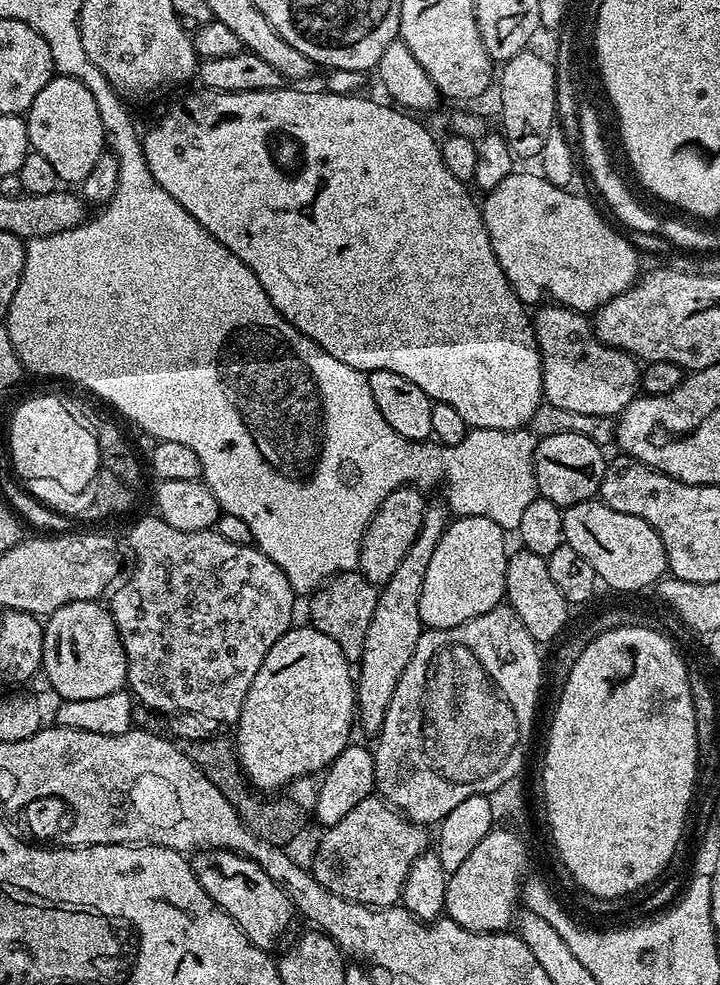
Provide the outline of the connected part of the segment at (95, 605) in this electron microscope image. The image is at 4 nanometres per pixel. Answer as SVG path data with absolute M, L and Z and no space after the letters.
M94 600L70 602L47 617L44 624L43 675L48 675L61 701L106 698L128 683L128 663L122 638L111 612Z

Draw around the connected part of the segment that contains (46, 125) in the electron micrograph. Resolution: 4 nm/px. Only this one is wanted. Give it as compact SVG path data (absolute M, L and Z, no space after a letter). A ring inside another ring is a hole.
M53 75L52 80L38 90L26 119L31 151L43 154L65 185L79 186L106 150L98 102L94 102L94 94L72 76Z

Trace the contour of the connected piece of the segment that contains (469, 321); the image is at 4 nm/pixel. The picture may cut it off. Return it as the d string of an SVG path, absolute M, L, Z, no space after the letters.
M285 86L275 88L274 90L254 90L253 92L199 90L200 92L194 93L193 96L186 97L181 102L180 108L170 109L148 133L146 131L143 133L142 139L144 141L146 166L150 170L150 174L154 174L154 182L158 182L158 186L162 186L162 190L166 190L166 194L170 194L170 198L174 198L174 202L178 202L187 210L214 239L222 242L222 246L230 249L243 264L250 266L250 270L258 278L258 282L262 282L262 290L266 290L272 305L298 331L310 337L318 346L322 346L322 350L326 350L326 354L332 355L333 358L338 358L338 362L346 362L346 366L354 366L354 370L359 372L370 373L374 370L394 370L394 374L402 374L402 378L410 378L410 382L414 382L414 386L418 386L435 403L454 406L454 410L458 410L458 414L462 414L462 418L467 422L469 429L493 428L494 430L515 430L516 428L531 425L534 414L539 410L544 400L542 362L540 361L540 351L538 350L536 335L532 329L532 316L529 309L514 294L514 290L510 286L502 266L498 266L498 258L494 254L494 250L490 246L490 238L486 234L481 205L477 201L476 204L472 201L472 196L468 193L469 185L465 181L454 178L454 174L450 174L450 170L446 170L446 162L442 162L442 154L440 153L437 137L432 137L416 121L419 119L415 115L409 114L407 111L401 110L391 103L383 102L384 104L379 104L376 100L367 100L364 94L343 96L342 94L334 94L327 90L303 92L300 88L303 87Z

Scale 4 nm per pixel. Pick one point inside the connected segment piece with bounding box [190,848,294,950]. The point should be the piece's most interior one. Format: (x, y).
(236, 884)

